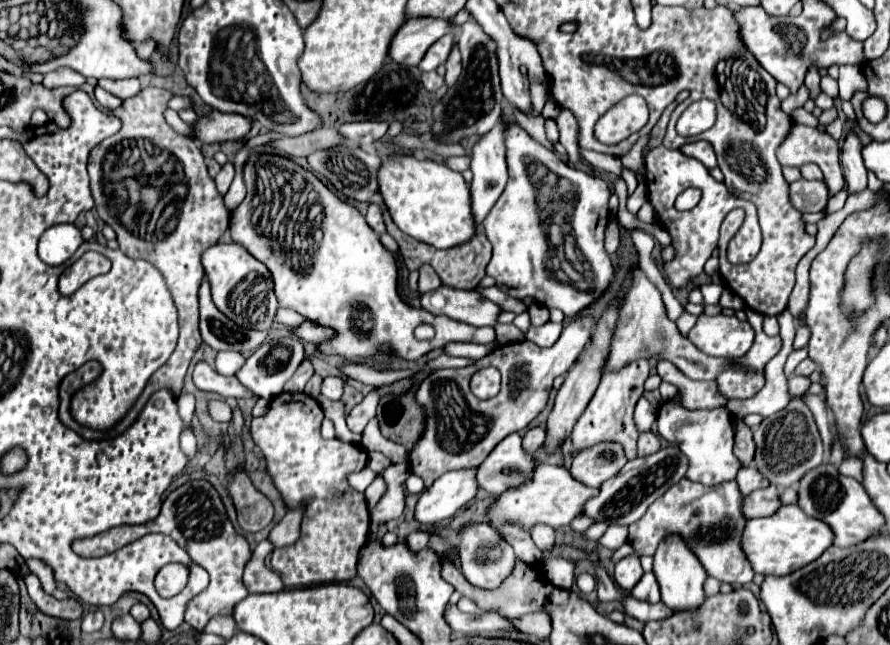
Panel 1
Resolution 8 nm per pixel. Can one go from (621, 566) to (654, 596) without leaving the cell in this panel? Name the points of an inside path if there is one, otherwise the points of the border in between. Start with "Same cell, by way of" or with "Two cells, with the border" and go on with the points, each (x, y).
Two cells, with the border (629, 592), (638, 584), (638, 581), (640, 581), (640, 579), (644, 576), (645, 573)

